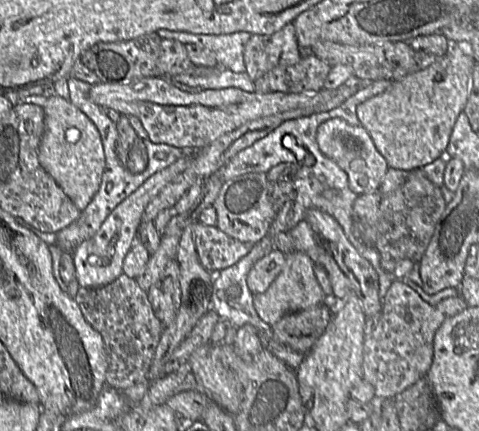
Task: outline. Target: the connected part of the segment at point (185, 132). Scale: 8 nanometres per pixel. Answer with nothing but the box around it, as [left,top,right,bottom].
[89,76,335,150]

